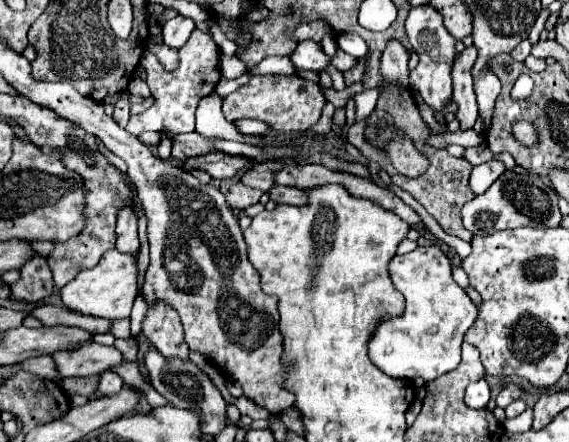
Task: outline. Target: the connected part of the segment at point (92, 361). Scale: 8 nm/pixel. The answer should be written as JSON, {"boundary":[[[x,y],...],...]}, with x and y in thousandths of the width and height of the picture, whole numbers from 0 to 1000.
{"boundary":[[[160,771],[132,794],[93,799],[93,817],[104,853],[114,857],[114,853],[174,848],[188,839],[195,826],[216,821],[216,808],[202,785],[188,785]]]}

